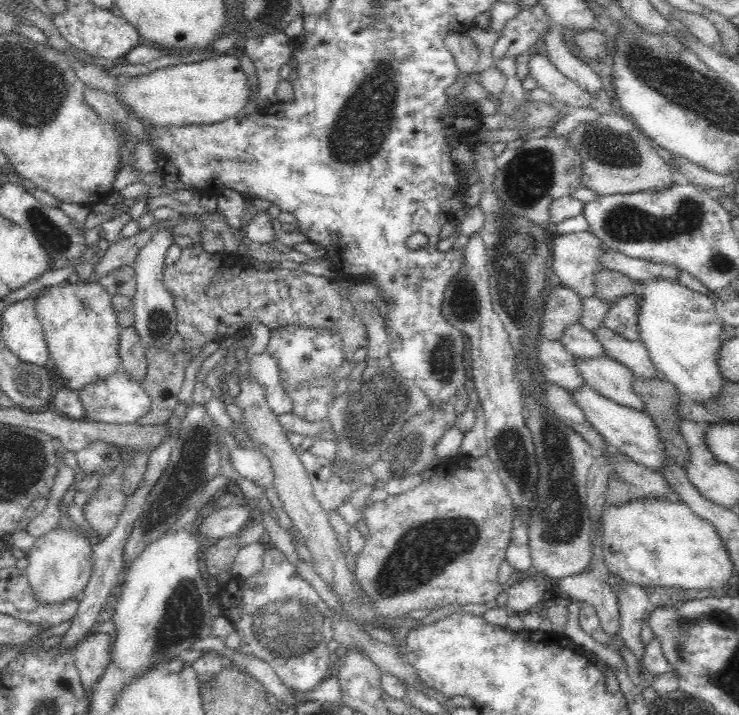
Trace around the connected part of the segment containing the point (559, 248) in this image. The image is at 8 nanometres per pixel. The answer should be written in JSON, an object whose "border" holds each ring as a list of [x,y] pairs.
{"border":[[[587,231],[564,235],[555,234],[552,248],[552,255],[554,255],[551,261],[552,269],[564,287],[572,289],[582,298],[596,296],[596,274],[604,267],[600,259],[607,250],[596,236]]]}

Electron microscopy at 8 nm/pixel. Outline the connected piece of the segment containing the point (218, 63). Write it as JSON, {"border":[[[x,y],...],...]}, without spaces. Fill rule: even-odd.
{"border":[[[216,55],[209,60],[192,63],[180,63],[170,67],[156,69],[154,72],[136,76],[128,84],[120,86],[120,96],[124,102],[138,115],[140,120],[146,119],[148,123],[158,126],[182,126],[216,124],[228,118],[242,116],[246,104],[250,102],[252,89],[248,83],[248,75],[240,69],[240,61],[236,55]]]}

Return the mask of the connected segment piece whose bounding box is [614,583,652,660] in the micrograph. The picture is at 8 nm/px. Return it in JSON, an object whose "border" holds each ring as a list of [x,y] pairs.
{"border":[[[622,583],[615,590],[618,607],[617,634],[625,647],[640,660],[645,650],[638,643],[640,627],[643,624],[645,612],[652,607],[648,592],[643,586],[632,583]]]}

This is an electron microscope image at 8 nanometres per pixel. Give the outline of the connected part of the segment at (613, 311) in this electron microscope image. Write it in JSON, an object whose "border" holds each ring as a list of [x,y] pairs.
{"border":[[[630,294],[620,298],[618,303],[610,305],[610,309],[604,322],[605,327],[626,337],[628,340],[640,340],[639,317],[642,297]]]}

